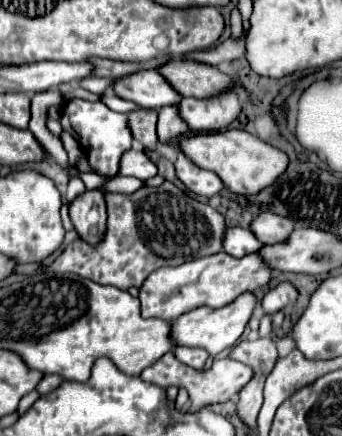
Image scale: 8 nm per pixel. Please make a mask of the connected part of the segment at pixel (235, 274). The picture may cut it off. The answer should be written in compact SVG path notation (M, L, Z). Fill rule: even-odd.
M224 251L212 257L200 257L196 261L188 261L180 267L156 269L146 277L146 281L140 287L138 299L142 303L142 315L146 319L158 317L164 321L174 321L182 313L188 313L202 305L212 309L224 307L246 291L256 291L258 287L266 287L270 271L272 269L260 259L258 253L236 259Z

